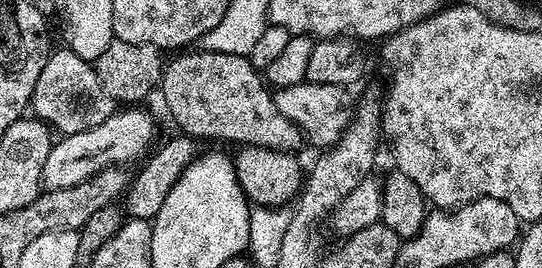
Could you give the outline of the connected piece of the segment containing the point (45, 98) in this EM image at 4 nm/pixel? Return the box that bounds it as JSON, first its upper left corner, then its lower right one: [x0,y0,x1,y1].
[30,49,117,136]

